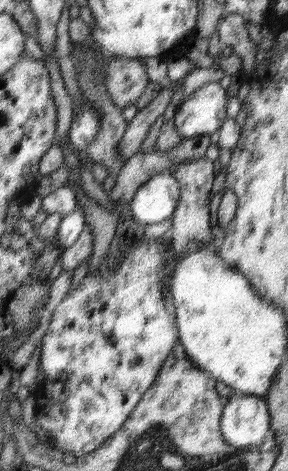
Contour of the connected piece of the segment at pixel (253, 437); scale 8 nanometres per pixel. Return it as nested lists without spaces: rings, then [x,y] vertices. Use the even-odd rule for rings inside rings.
[[[242,393],[230,396],[221,418],[221,431],[228,443],[242,450],[258,451],[267,445],[270,430],[270,407],[264,397],[247,400]]]

